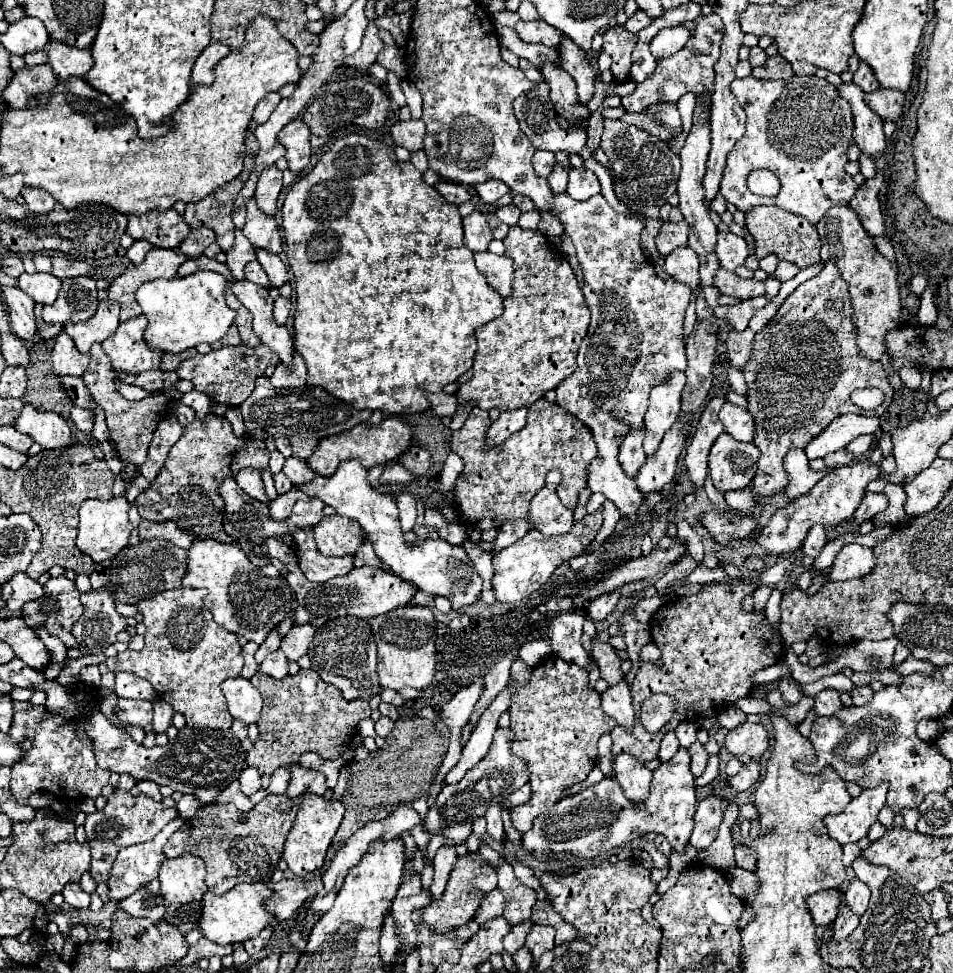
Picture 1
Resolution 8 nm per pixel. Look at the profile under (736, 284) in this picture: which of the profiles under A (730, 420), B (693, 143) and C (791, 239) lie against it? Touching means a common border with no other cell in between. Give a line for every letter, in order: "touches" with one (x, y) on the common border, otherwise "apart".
A: apart
B: touches (714, 275)
C: apart

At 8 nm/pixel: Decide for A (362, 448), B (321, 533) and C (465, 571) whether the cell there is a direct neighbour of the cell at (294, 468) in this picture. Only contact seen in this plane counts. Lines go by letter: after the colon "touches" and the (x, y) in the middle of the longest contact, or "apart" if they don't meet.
A: touches (310, 467)
B: apart
C: touches (309, 481)

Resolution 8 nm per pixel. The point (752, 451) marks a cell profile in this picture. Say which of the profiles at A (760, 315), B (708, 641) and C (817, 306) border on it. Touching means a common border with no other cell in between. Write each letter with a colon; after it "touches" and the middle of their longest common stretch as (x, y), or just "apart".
A: apart
B: apart
C: touches (757, 461)

